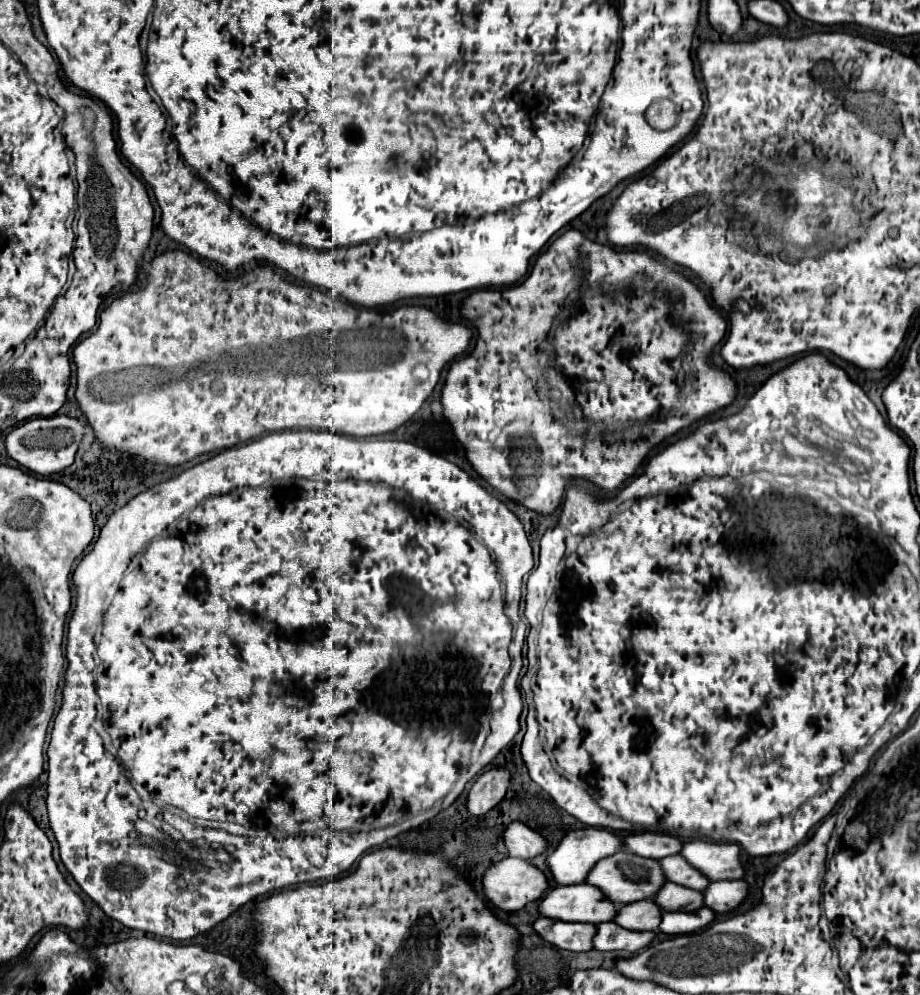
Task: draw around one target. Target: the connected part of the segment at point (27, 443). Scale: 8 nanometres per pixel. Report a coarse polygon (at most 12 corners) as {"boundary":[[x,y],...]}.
{"boundary":[[33,417],[5,437],[7,455],[37,475],[73,463],[83,423]]}

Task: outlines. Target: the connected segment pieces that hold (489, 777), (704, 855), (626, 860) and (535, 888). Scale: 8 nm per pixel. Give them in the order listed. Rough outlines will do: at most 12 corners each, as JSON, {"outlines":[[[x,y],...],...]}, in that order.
{"outlines":[[[507,769],[483,773],[467,793],[467,813],[485,815],[505,795]],[[689,841],[681,857],[709,881],[741,879],[739,847]],[[619,851],[585,883],[611,903],[651,899],[665,883],[655,859]],[[507,857],[481,885],[493,907],[511,913],[539,899],[547,877]]]}

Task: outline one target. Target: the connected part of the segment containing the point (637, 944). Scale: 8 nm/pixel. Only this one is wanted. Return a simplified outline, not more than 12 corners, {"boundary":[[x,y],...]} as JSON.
{"boundary":[[599,923],[593,949],[637,953],[653,931]]}

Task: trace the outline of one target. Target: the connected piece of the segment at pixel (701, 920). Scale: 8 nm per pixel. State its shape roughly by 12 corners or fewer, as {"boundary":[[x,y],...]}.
{"boundary":[[701,907],[691,913],[663,913],[659,933],[693,933],[715,917]]}

